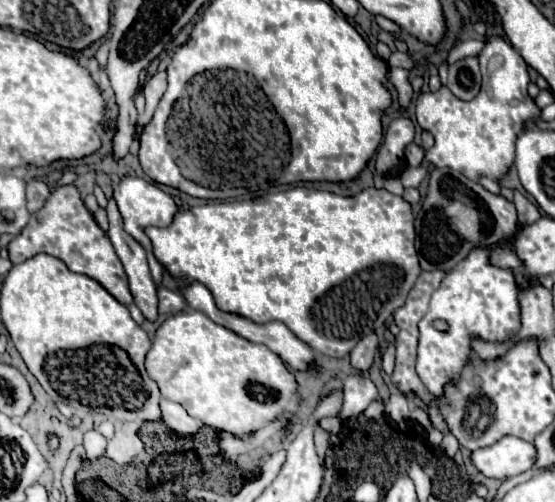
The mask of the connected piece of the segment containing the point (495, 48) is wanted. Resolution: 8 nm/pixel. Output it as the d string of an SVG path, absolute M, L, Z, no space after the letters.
M493 36L487 40L485 48L479 54L483 84L479 94L471 102L455 98L451 90L441 86L437 92L421 92L417 98L417 122L423 130L431 132L435 138L433 148L425 154L420 166L393 174L405 189L417 188L429 173L429 166L447 166L461 172L463 176L479 182L481 176L487 176L495 182L509 174L509 168L515 162L515 140L521 134L521 124L525 128L527 120L539 120L539 108L535 100L527 94L529 72L527 64L517 54L517 50L507 44L503 38Z

